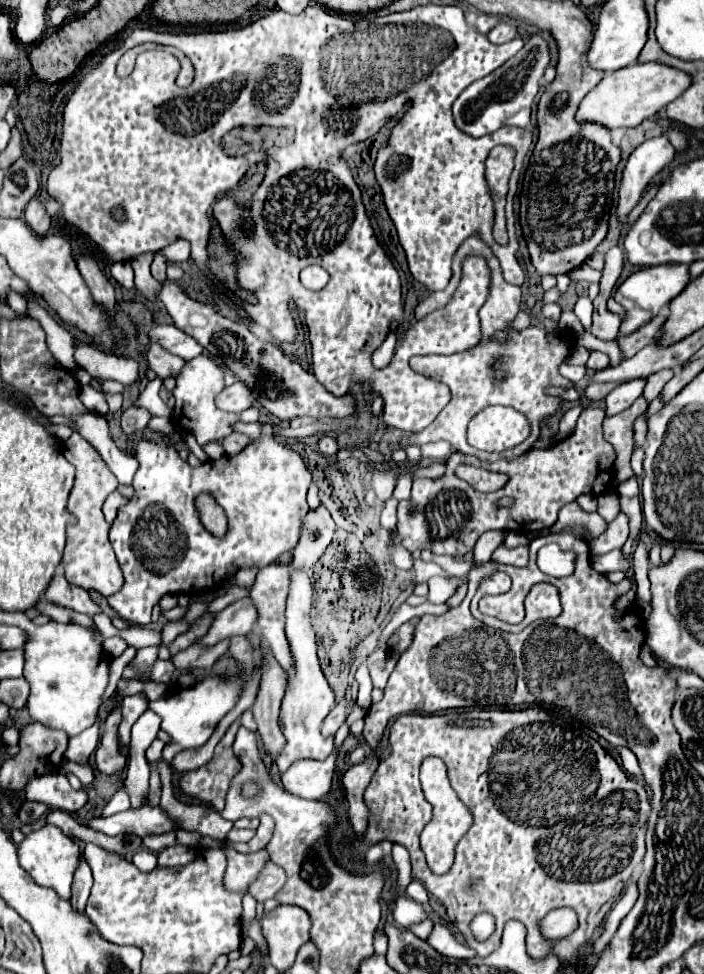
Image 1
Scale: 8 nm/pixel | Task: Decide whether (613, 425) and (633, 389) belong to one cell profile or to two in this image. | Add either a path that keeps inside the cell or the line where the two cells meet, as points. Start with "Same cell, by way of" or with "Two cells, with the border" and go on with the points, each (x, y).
Two cells, with the border (607, 415), (615, 416), (627, 410), (643, 395)

